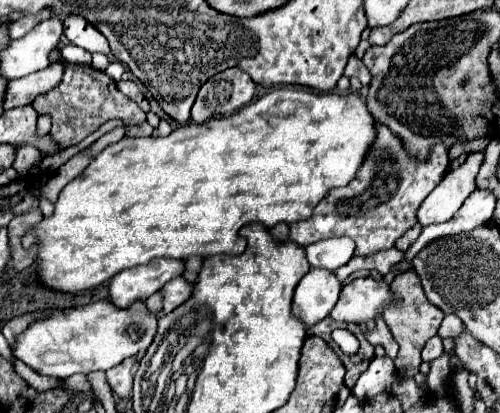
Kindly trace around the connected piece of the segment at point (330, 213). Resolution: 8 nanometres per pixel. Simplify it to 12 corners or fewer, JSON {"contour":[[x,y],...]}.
{"contour":[[385,124],[357,176],[290,225],[307,246],[395,246],[451,160],[405,156]]}

